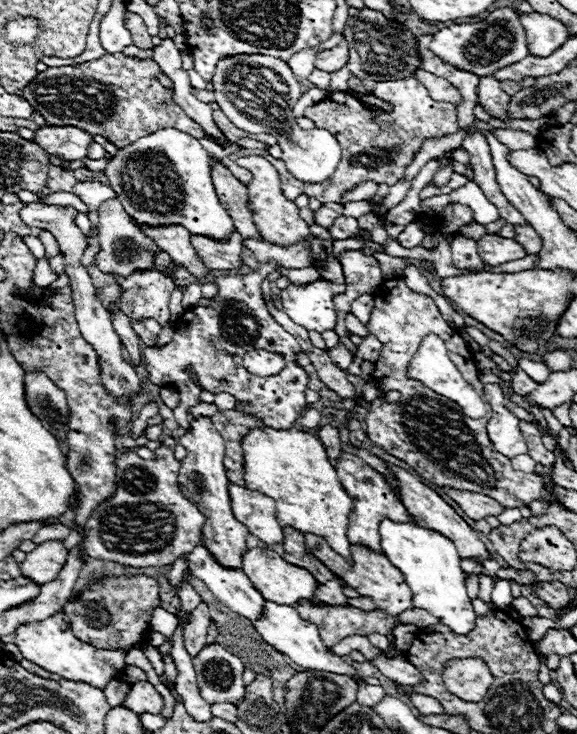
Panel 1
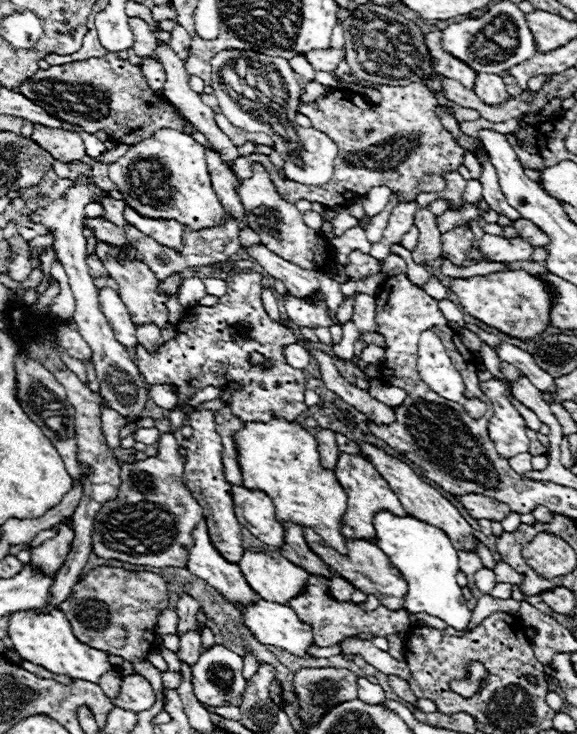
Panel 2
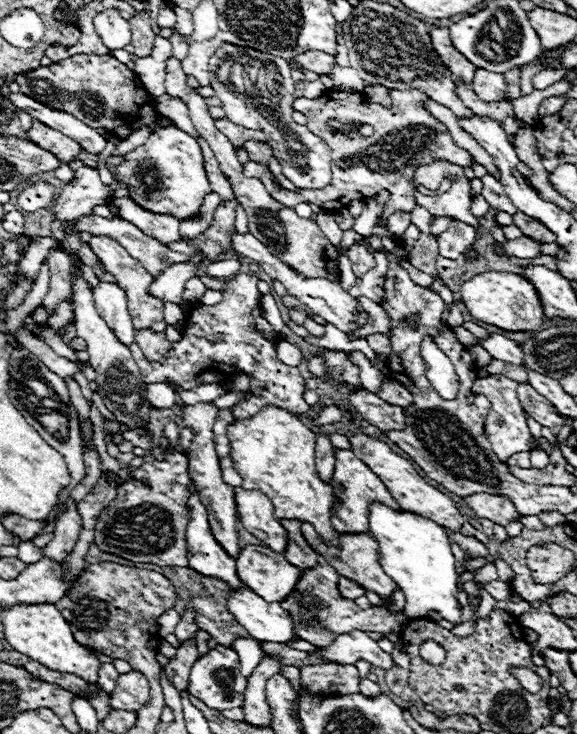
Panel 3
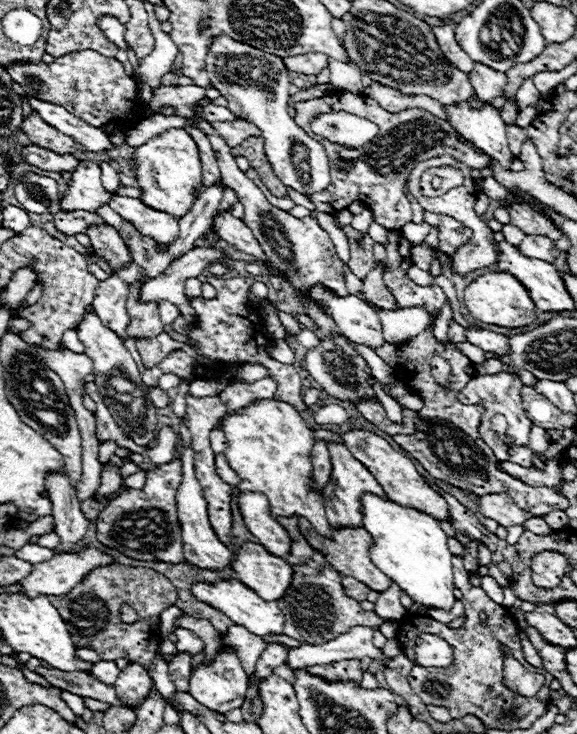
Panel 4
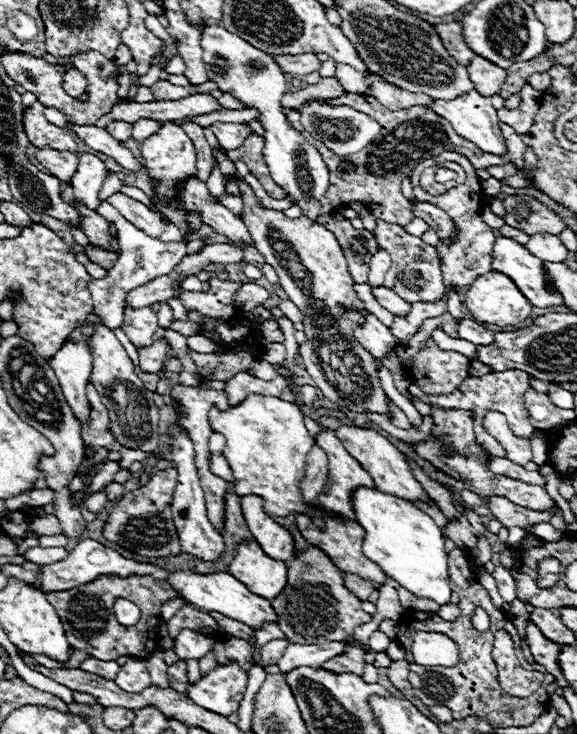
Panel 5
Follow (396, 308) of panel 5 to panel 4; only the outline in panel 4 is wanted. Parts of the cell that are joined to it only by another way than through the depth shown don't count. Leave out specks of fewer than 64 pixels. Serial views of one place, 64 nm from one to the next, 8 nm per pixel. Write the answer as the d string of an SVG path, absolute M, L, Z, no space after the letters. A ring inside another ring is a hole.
M378 264L364 280L362 280L362 292L368 300L372 300L376 306L392 310L396 306L394 296L390 294L390 290L384 286L384 278L382 278L382 264Z

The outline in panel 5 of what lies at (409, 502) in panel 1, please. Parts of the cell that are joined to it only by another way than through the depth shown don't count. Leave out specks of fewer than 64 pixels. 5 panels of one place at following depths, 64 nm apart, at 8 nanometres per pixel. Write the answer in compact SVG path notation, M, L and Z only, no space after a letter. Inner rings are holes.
M342 426L336 430L336 436L340 438L340 442L344 444L344 448L348 448L348 452L360 460L362 468L372 476L372 480L376 482L376 486L382 492L388 492L392 496L400 496L402 500L414 502L414 500L432 500L428 496L428 492L420 486L420 482L414 478L412 468L408 466L408 460L402 452L398 452L384 436L380 436L374 430L368 428L356 428L356 426Z

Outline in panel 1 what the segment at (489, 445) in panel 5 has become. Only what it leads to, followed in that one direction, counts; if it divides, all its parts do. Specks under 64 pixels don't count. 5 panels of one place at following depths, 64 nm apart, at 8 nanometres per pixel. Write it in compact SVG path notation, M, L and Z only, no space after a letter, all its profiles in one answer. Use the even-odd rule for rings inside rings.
M486 384L484 396L492 410L492 416L486 424L486 432L488 432L496 452L500 452L502 456L508 456L508 458L528 452L524 436L518 428L518 418L504 406L502 388L498 384Z

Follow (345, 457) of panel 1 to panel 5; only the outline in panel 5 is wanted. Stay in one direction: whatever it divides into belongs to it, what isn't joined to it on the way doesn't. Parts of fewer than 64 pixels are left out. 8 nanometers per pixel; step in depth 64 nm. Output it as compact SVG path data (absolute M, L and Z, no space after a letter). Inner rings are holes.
M324 430L318 438L316 438L316 444L320 448L324 448L324 452L328 454L328 480L326 480L326 486L322 490L322 494L318 496L318 502L320 506L330 512L332 516L340 516L344 520L352 520L356 522L356 514L354 514L354 508L352 508L352 492L360 486L366 486L366 488L376 488L376 484L372 482L372 476L360 466L360 462L356 458L352 458L348 454L348 450L342 446L342 442L336 438L336 434L332 430Z

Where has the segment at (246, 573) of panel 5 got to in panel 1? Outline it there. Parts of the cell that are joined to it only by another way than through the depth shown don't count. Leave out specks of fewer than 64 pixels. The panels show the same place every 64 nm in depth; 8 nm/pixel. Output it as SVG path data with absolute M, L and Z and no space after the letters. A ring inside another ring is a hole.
M252 548L244 554L242 560L242 570L244 574L250 578L250 582L254 584L256 590L260 590L260 594L264 596L264 600L268 602L276 602L276 604L288 604L288 606L296 606L298 600L308 600L312 598L314 590L316 590L316 580L314 576L304 570L298 568L294 564L288 564L286 560L282 560L276 552L272 550L262 550L262 548Z

